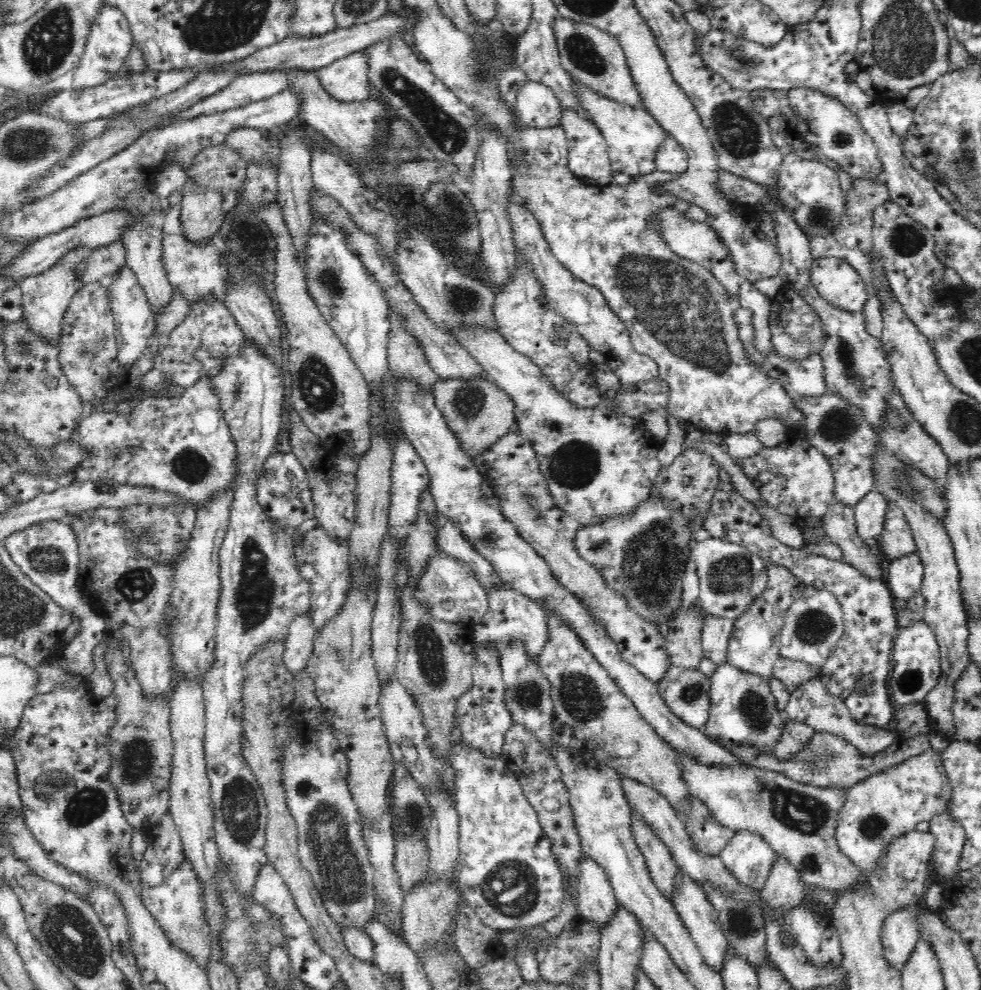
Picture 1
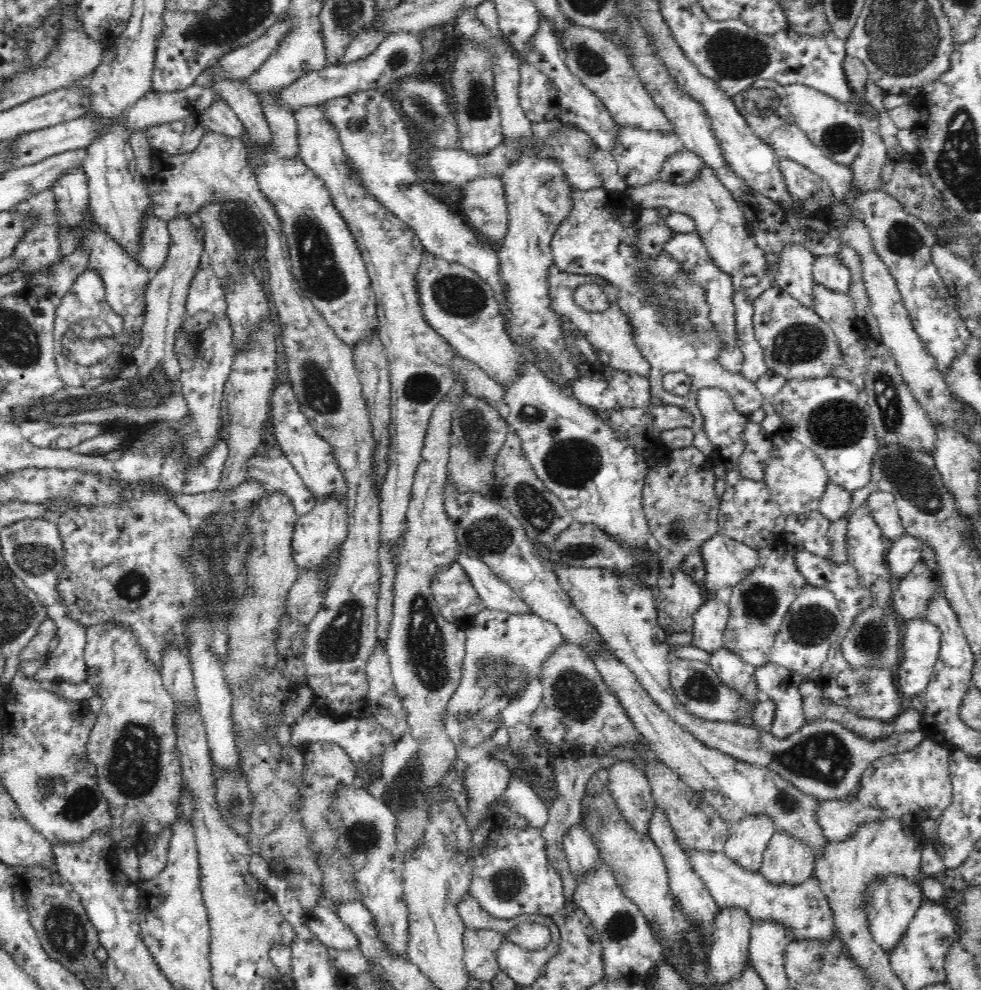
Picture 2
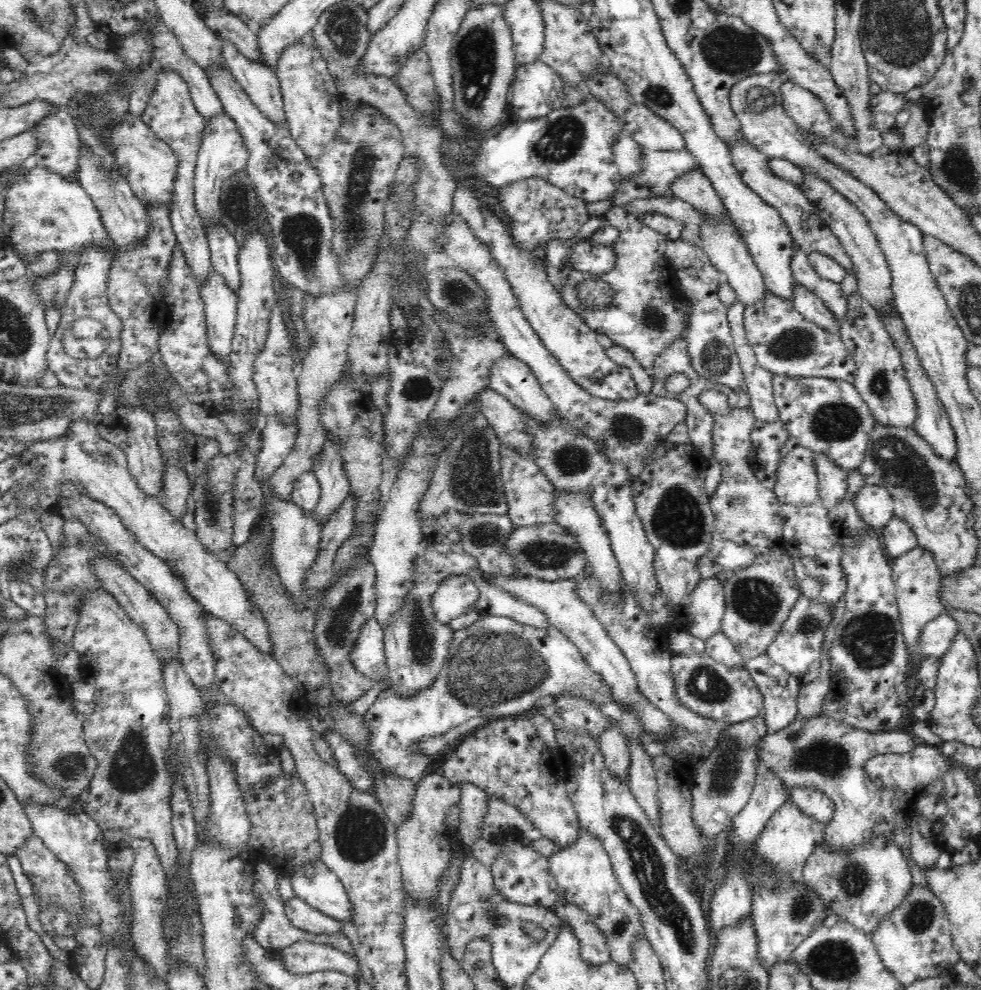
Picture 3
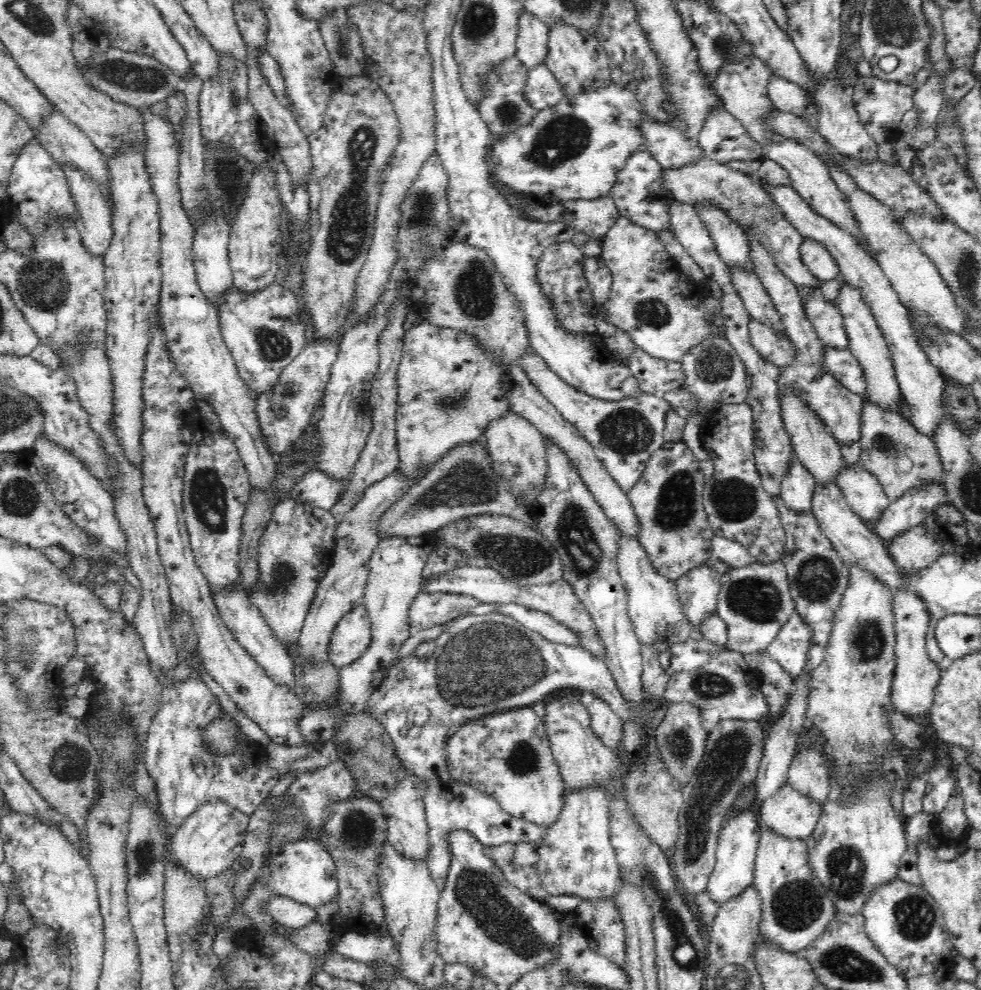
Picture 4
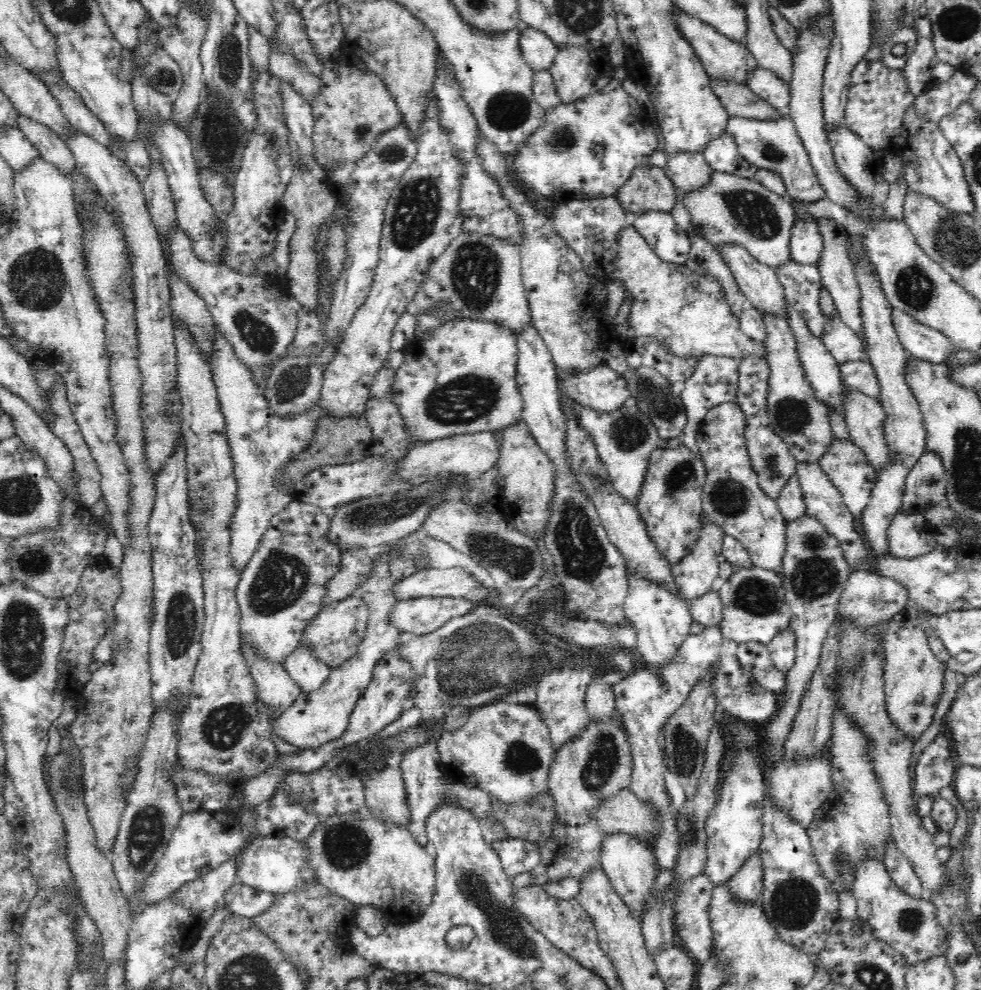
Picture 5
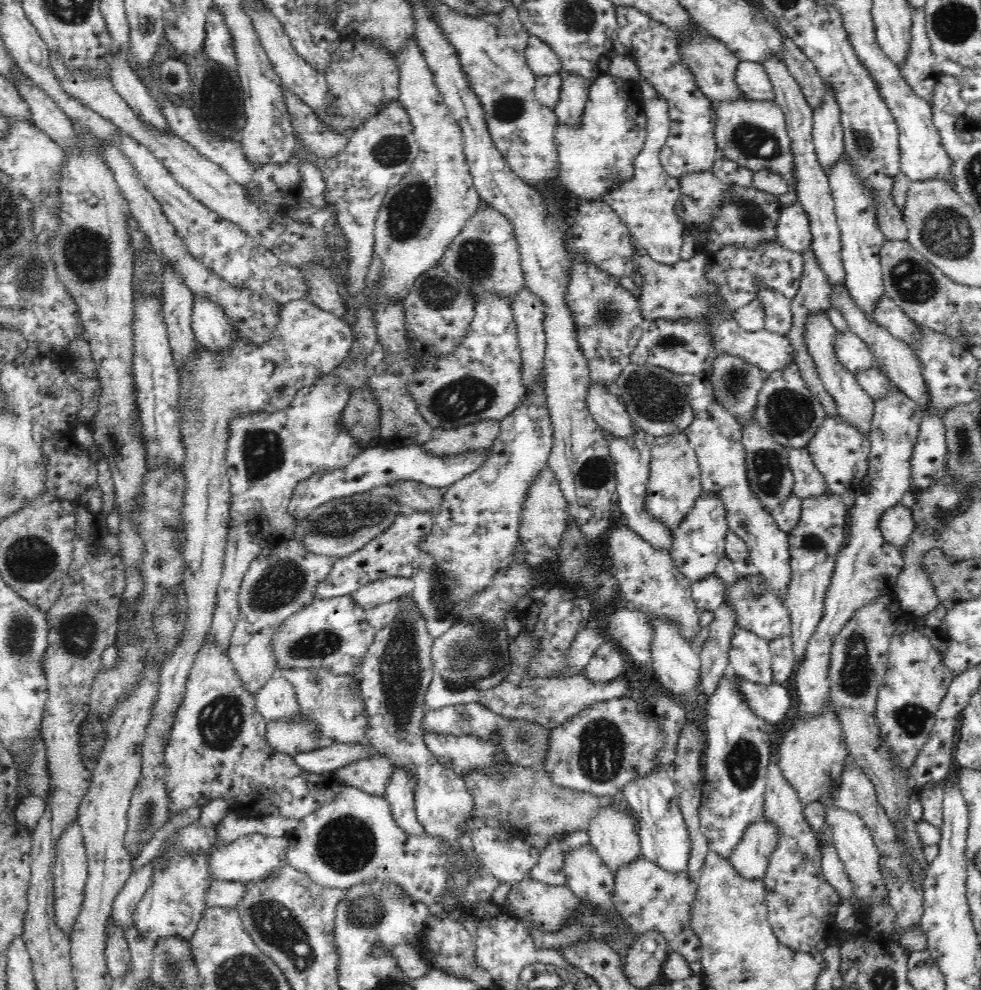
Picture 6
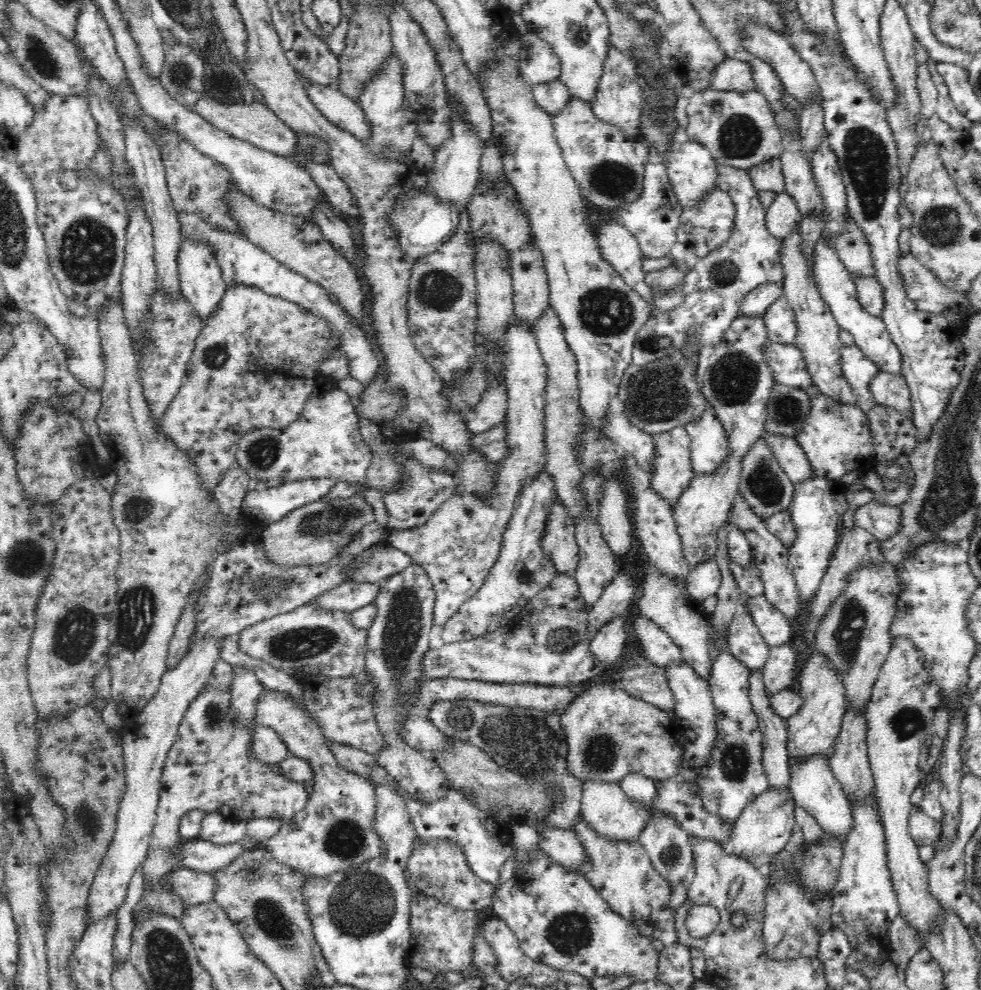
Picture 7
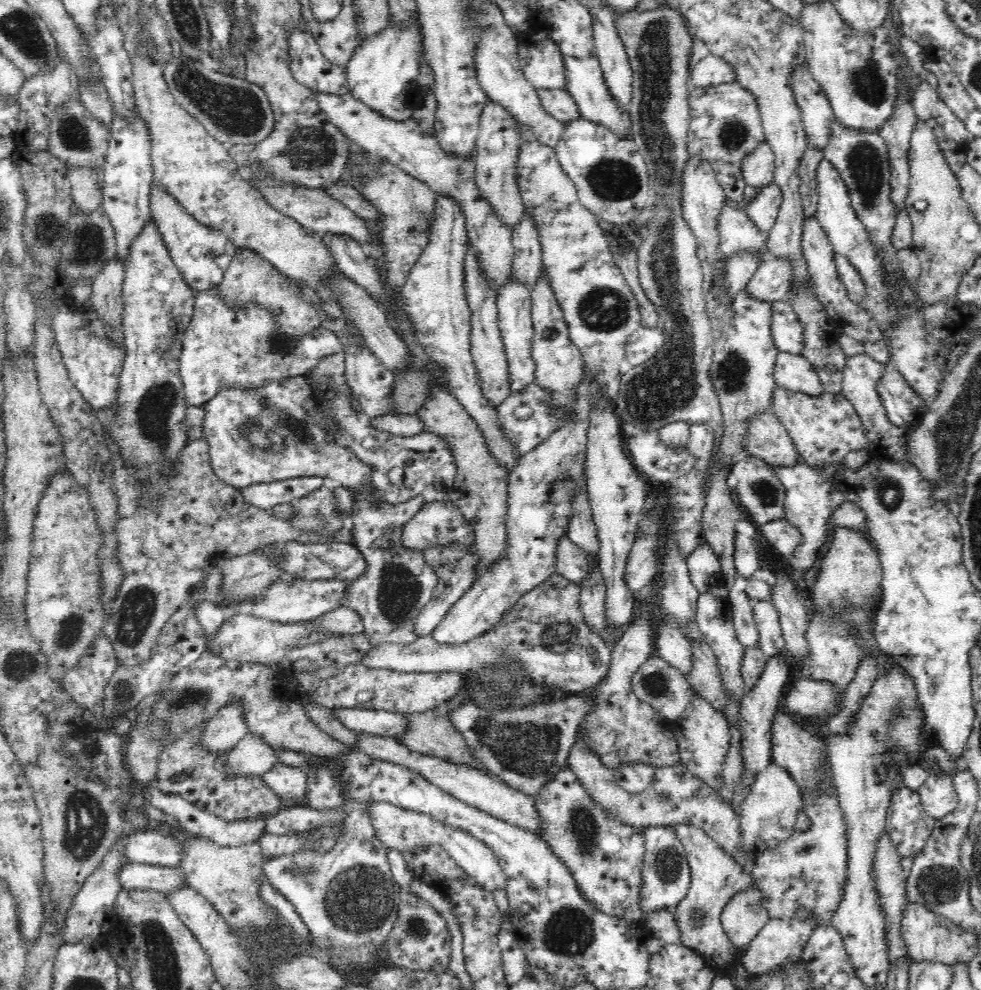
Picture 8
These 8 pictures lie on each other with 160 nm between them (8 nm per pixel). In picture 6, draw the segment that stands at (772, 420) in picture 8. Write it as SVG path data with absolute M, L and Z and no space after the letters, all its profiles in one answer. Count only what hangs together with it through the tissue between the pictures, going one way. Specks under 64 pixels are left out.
M789 447L788 464L793 472L794 495L803 499L828 493L825 478L816 468L806 447Z

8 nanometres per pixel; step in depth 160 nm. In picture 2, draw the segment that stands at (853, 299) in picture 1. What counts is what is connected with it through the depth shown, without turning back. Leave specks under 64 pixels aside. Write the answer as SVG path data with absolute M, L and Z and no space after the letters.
M838 256L815 257L813 276L815 283L820 283L832 291L849 292L852 274Z

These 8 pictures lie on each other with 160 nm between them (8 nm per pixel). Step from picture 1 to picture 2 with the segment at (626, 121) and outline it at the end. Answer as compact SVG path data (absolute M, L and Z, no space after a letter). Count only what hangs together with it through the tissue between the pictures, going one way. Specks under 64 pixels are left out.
M620 127L617 144L612 152L618 166L618 173L629 188L639 188L646 184L656 182L664 164L678 152L683 150L683 143L680 136L674 132L672 135L664 135L660 132L646 132L630 127Z

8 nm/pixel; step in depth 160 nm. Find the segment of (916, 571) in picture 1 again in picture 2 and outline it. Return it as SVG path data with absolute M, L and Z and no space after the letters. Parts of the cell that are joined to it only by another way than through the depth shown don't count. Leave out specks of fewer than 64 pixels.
M908 533L888 543L885 556L894 584L900 582L921 559L922 541Z

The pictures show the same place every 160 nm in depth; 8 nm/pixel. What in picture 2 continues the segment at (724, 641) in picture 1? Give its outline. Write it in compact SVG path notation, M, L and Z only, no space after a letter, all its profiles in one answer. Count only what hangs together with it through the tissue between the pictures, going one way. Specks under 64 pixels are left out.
M716 595L706 599L694 614L693 646L710 654L724 647L724 632L730 612L729 605Z

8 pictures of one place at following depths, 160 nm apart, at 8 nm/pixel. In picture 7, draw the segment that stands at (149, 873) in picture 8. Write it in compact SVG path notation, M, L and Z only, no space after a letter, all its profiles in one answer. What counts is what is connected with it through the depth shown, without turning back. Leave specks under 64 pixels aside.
M186 867L174 869L165 876L165 884L176 896L181 896L188 905L197 905L213 900L216 892L214 877Z

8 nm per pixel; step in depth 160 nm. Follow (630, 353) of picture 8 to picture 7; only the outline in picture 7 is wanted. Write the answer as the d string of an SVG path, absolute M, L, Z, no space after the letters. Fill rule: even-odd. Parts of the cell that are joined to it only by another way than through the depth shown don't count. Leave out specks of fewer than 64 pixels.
M720 165L716 188L726 192L736 206L734 230L728 242L718 250L710 252L699 260L693 261L700 278L694 290L685 296L680 307L665 313L654 312L644 323L634 339L631 364L644 366L662 357L671 355L678 349L686 349L686 357L698 364L699 351L704 346L713 346L720 342L731 322L739 315L746 295L768 281L783 286L786 278L782 269L782 241L776 238L766 226L764 206L758 198L758 191L751 181L747 170ZM692 329L696 335L696 346L687 346L687 332Z

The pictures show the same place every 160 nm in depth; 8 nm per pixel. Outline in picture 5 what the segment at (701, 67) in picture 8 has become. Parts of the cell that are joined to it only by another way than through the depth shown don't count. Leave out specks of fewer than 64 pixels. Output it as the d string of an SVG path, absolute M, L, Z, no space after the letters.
M760 67L747 78L747 85L774 108L788 110L791 99L789 84L775 72Z

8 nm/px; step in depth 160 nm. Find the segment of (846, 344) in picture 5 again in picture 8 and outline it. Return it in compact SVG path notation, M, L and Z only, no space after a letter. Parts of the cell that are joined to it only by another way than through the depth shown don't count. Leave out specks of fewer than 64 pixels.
M854 354L847 358L843 370L841 393L851 402L862 421L869 442L869 454L874 459L886 459L904 463L908 456L908 442L912 431L906 427L897 427L890 422L882 399L877 391L878 382L886 372L887 366L874 360L871 356Z

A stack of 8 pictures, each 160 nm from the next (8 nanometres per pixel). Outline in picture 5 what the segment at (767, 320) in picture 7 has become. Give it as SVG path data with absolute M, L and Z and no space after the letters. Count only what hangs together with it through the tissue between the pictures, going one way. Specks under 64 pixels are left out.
M722 244L717 249L720 249L723 260L748 302L761 312L785 318L785 292L775 270L756 261L739 244Z

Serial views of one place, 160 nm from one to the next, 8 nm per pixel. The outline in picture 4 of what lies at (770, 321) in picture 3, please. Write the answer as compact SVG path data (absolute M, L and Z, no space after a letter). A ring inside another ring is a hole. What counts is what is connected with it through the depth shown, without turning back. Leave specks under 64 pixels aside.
M750 319L749 339L756 351L766 361L776 364L777 367L787 367L795 359L795 346L787 334L779 334L767 324ZM824 346L824 358L822 365L836 380L854 394L866 397L866 379L864 371L858 359L852 355L851 350L840 350L839 348L828 348Z

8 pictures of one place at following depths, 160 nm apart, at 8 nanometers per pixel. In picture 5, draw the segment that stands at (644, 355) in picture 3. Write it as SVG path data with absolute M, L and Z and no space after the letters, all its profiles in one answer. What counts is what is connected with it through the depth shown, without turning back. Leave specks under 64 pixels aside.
M629 223L618 234L614 264L617 270L612 281L621 280L627 288L625 297L631 299L628 322L635 336L656 337L668 351L680 357L727 356L733 358L738 367L748 356L765 358L766 344L754 341L742 332L739 317L732 313L718 279L707 271L696 274L685 264L662 261L644 236Z

